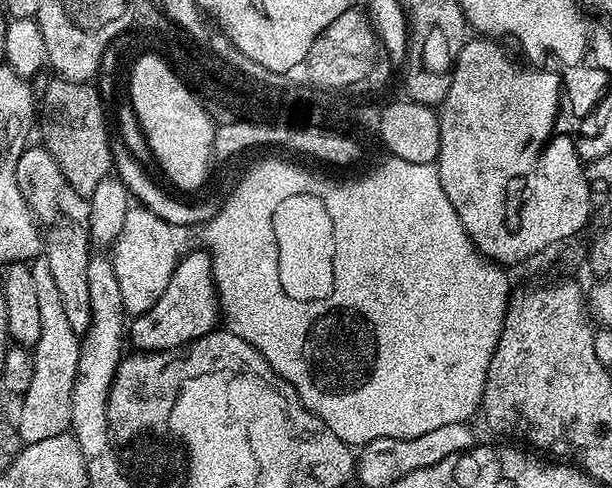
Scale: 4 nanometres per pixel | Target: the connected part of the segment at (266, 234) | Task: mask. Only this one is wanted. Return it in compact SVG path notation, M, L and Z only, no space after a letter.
M385 158L385 161L378 166L374 172L369 172L366 176L361 176L358 180L328 180L325 176L316 176L313 172L308 172L305 168L300 168L297 164L288 164L285 160L265 160L262 164L257 164L241 181L237 184L237 189L233 193L224 197L224 204L213 218L203 225L205 231L205 244L209 256L213 259L213 285L217 288L217 298L219 301L219 312L223 317L223 324L228 331L234 332L243 342L251 342L259 354L270 366L273 372L279 374L290 384L299 394L303 406L311 410L340 440L350 446L364 446L375 442L375 438L419 438L419 434L427 434L430 430L439 430L439 426L448 424L464 424L472 421L472 416L478 415L481 407L481 395L485 389L485 379L487 370L491 366L491 358L497 349L497 343L501 337L501 327L505 325L505 311L509 309L511 299L511 287L509 288L509 276L504 267L484 259L472 238L467 234L455 206L451 206L451 198L447 198L447 190L443 190L443 182L439 178L439 170L436 163L424 164L423 162L403 162L396 158Z

